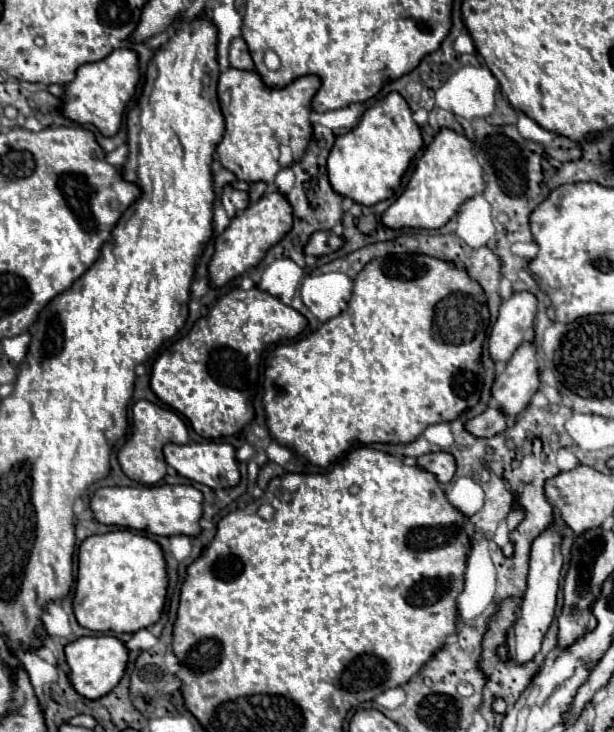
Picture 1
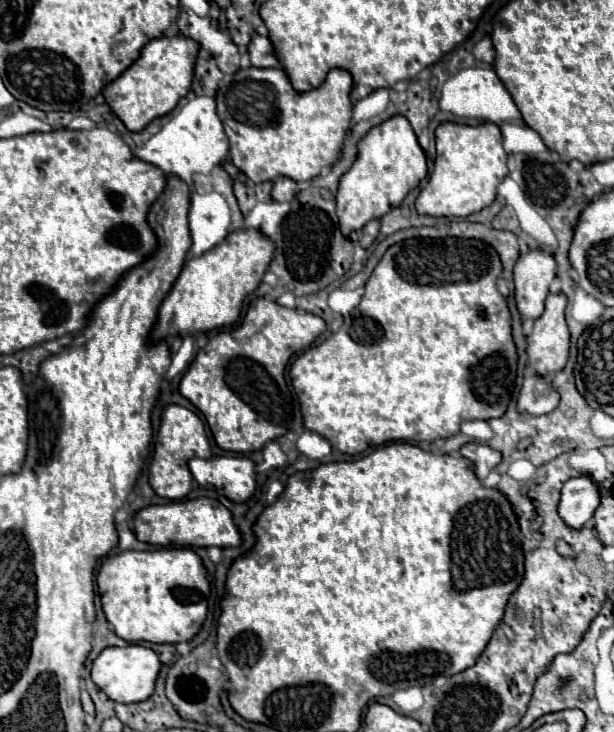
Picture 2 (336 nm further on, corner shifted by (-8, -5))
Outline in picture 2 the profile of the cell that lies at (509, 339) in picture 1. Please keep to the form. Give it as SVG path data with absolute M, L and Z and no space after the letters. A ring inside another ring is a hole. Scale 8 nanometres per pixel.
M528 251L518 259L514 267L514 299L520 311L522 323L526 319L538 319L544 311L548 287L556 277L556 261L546 251Z

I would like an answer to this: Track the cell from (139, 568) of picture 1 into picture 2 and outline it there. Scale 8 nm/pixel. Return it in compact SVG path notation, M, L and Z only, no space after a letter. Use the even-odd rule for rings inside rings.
M191 548L122 551L102 561L96 583L106 621L128 643L190 641L206 619L210 583L202 559Z

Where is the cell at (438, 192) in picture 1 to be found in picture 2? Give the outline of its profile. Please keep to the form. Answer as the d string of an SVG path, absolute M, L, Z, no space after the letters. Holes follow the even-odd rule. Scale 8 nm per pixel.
M442 123L436 129L438 157L434 171L416 199L416 211L432 217L468 217L488 207L496 197L496 187L508 175L506 151L502 149L502 133L494 123L476 127Z

